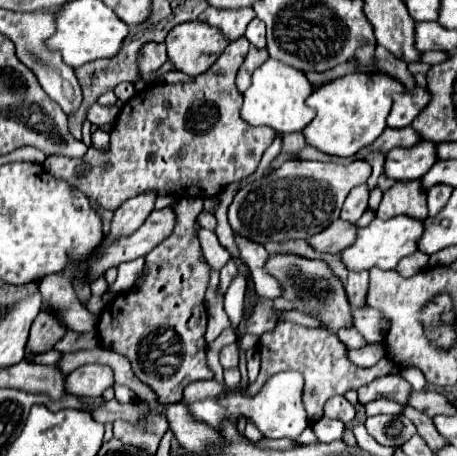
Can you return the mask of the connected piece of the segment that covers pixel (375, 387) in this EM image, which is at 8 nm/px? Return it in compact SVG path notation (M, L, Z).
M386 375L386 377L380 377L376 381L372 381L370 385L364 385L360 391L358 391L358 401L362 405L366 405L368 401L374 401L374 399L380 399L380 397L386 397L386 399L392 399L400 405L406 405L408 403L408 397L410 397L410 383L400 375Z

